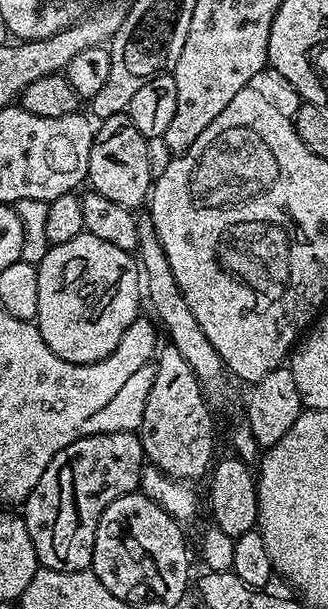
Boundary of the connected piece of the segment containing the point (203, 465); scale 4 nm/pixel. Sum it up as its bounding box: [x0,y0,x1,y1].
[142,344,216,483]

